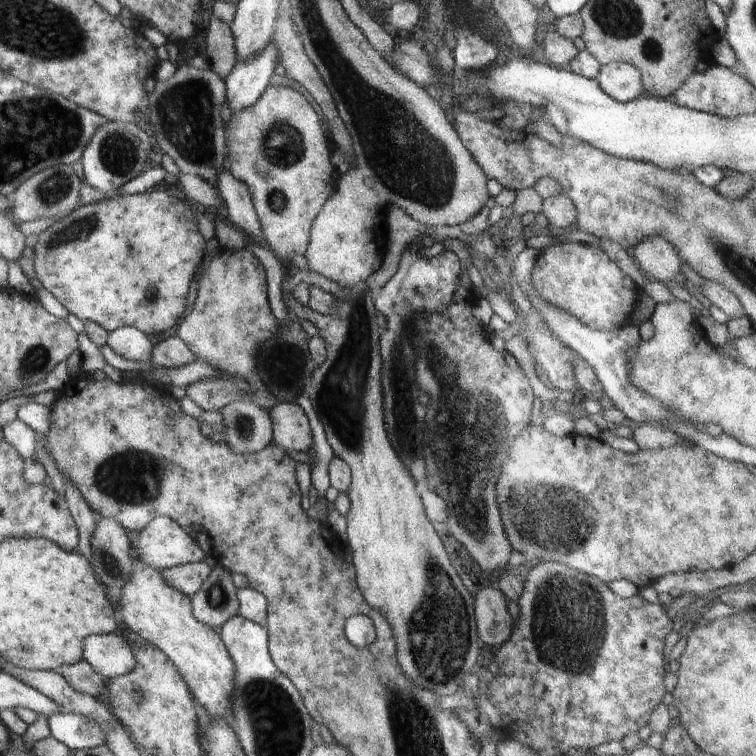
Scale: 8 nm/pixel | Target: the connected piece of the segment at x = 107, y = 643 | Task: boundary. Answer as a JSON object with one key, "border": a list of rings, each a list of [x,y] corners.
{"border":[[[120,633],[90,636],[84,644],[82,656],[105,680],[122,676],[136,666],[132,647]]]}

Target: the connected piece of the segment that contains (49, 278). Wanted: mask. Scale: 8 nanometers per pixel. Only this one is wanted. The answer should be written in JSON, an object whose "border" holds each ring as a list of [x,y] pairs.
{"border":[[[147,190],[146,192],[132,196],[114,194],[106,200],[76,207],[74,212],[70,211],[70,214],[64,215],[61,219],[58,219],[57,222],[42,231],[33,249],[34,266],[36,269],[36,277],[40,281],[40,284],[42,284],[70,314],[74,314],[84,323],[95,322],[96,324],[100,324],[108,333],[117,328],[129,326],[137,328],[149,336],[151,334],[160,334],[172,328],[174,324],[179,322],[180,316],[187,312],[184,306],[186,306],[188,284],[192,282],[196,270],[198,270],[202,263],[206,242],[198,229],[198,218],[196,218],[196,212],[192,208],[192,202],[190,200],[179,200],[174,196],[170,196],[170,194],[166,194],[166,192],[162,192],[162,190]]]}

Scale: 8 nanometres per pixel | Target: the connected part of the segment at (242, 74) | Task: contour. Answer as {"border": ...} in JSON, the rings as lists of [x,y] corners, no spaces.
{"border":[[[274,39],[266,44],[266,48],[248,62],[237,62],[234,70],[225,78],[226,98],[233,112],[242,112],[252,108],[274,75],[274,70],[280,64],[278,48]]]}

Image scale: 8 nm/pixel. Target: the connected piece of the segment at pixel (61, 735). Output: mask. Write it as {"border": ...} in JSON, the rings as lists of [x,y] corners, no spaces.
{"border":[[[52,714],[47,720],[50,738],[62,742],[72,752],[106,745],[104,728],[86,716],[78,714]]]}

